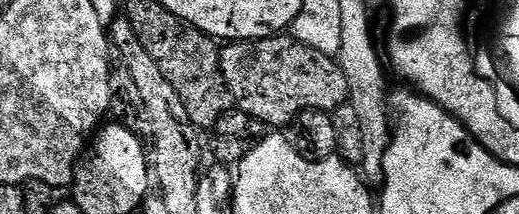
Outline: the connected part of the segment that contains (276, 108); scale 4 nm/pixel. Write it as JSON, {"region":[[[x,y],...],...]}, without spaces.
{"region":[[[292,36],[262,38],[255,42],[229,42],[220,51],[220,66],[224,69],[224,79],[238,99],[239,109],[251,114],[257,123],[269,122],[272,128],[284,128],[280,126],[287,122],[295,123],[308,110],[332,112],[335,106],[343,107],[343,102],[348,96],[350,98],[350,86],[337,59],[296,41]]]}

